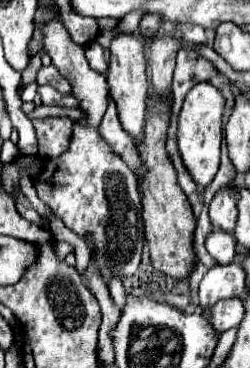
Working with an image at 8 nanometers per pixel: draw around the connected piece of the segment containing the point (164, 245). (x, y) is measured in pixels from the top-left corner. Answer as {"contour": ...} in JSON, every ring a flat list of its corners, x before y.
{"contour":[[149,95,147,103,147,119,143,129,143,139,135,143,135,149,145,165,145,175,137,175,139,179,139,195,143,205,143,225,145,225,145,239,151,249,151,263,157,271,163,271,175,279,189,277,193,269,193,231,195,231,195,217,187,195,177,183,175,169,165,151,167,139,167,125,169,125,169,107,165,101,155,101]]}

